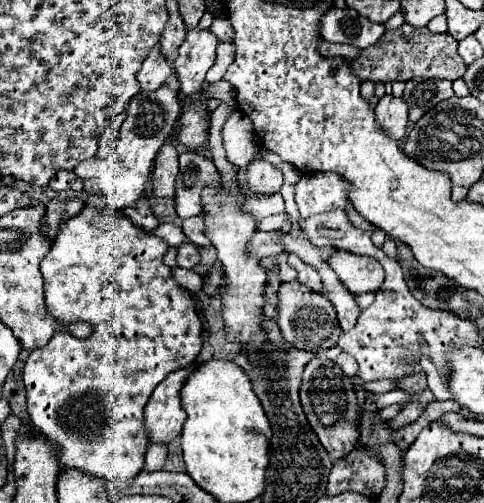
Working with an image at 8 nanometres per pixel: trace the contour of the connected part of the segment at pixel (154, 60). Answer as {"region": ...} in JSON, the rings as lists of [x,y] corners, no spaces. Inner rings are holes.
{"region":[[[153,47],[147,55],[147,59],[143,61],[143,67],[141,71],[137,73],[137,81],[141,85],[141,91],[149,93],[149,91],[155,91],[157,87],[161,87],[169,75],[173,73],[173,67],[169,65],[169,61],[161,55],[159,47]]]}

